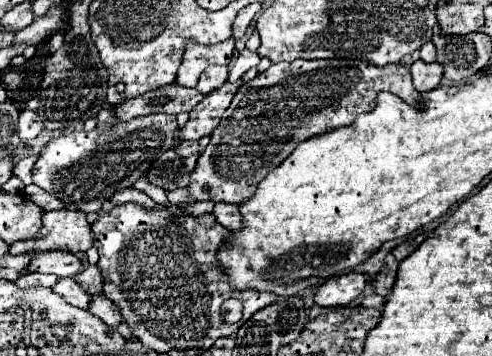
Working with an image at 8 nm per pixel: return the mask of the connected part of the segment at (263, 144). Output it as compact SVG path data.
M295 60L295 62L271 64L269 70L257 74L251 82L241 84L241 88L237 90L237 94L235 94L231 106L225 110L225 114L223 114L223 118L221 118L221 124L213 130L209 146L205 148L203 156L199 156L197 166L195 166L193 174L191 174L191 186L189 186L187 190L191 192L191 196L193 196L195 200L213 200L213 202L225 202L225 204L243 204L245 200L253 198L253 194L255 194L259 182L261 182L273 168L277 168L277 166L297 148L297 144L301 144L303 140L313 138L313 136L325 134L325 132L329 132L329 130L335 130L335 128L353 124L355 116L359 116L359 114L363 114L363 112L371 112L371 110L375 108L375 104L377 104L377 94L383 92L383 90L385 90L385 92L391 92L391 94L395 94L395 96L399 96L403 102L407 102L407 104L411 104L411 106L419 106L419 102L421 102L421 94L419 94L417 90L413 90L411 72L409 72L405 66L401 66L401 64L387 64L387 66L383 66L383 68L379 68L379 66L371 64L371 62L365 62L365 60Z

